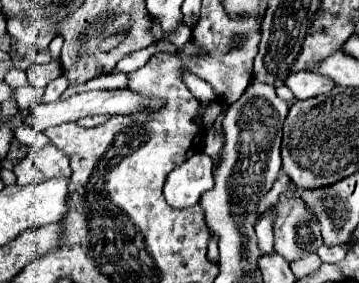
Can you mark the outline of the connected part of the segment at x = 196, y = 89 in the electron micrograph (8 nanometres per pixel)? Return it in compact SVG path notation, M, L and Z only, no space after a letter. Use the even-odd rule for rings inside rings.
M185 69L181 71L181 75L183 75L183 79L187 81L185 85L189 87L189 91L191 91L201 103L209 103L209 101L215 101L215 99L217 99L215 93L213 93L213 89L211 89L203 79L199 79L197 75L191 75L191 73L187 73Z

